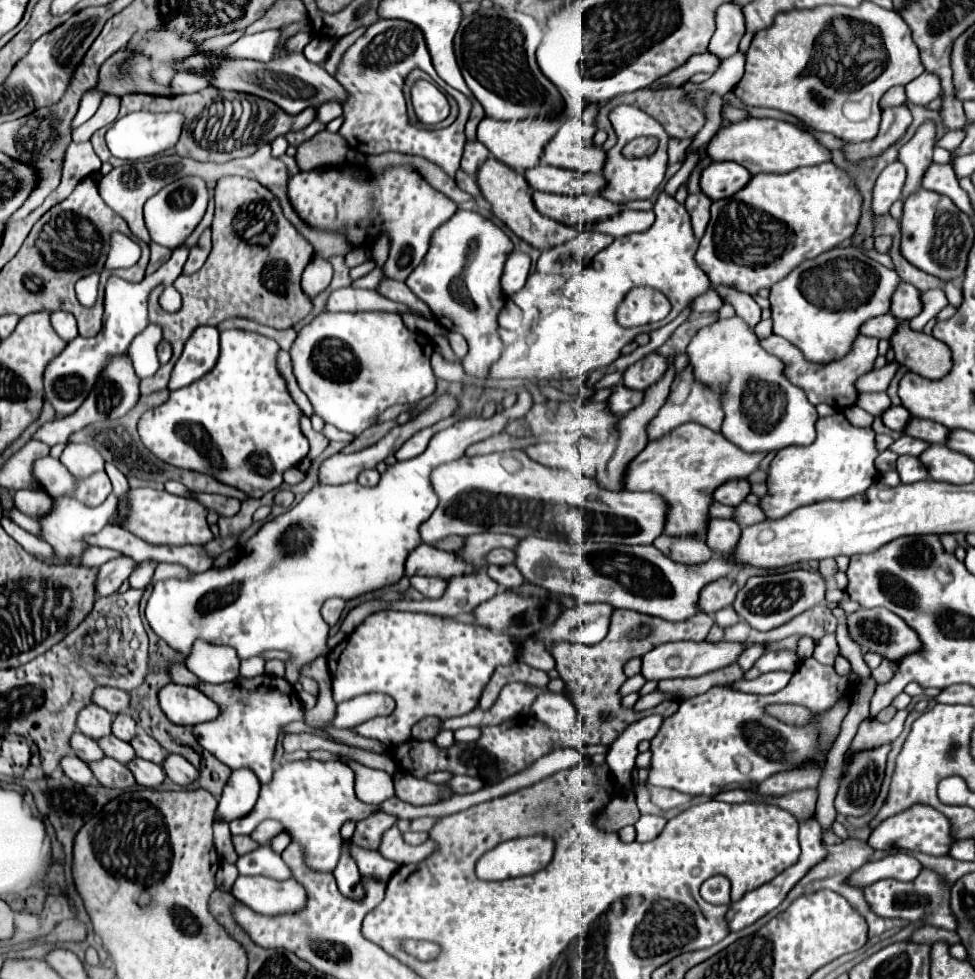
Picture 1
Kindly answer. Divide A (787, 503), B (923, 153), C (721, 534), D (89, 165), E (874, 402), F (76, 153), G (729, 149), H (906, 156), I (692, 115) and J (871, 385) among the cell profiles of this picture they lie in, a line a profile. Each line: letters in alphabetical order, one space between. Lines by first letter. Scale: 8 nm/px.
A
B H
C
D F
E
G
I
J

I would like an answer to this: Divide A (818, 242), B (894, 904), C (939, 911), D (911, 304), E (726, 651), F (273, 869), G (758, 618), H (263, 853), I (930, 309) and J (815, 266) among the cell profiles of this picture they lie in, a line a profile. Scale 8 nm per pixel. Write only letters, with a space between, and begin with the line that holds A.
A
B C
D
E
F H
G
I
J

